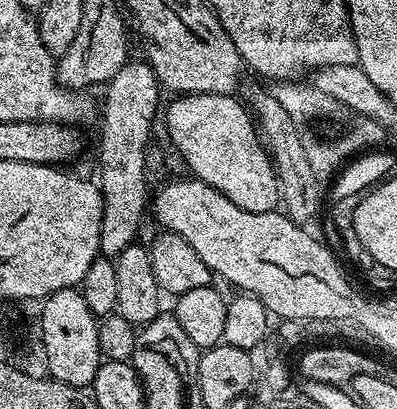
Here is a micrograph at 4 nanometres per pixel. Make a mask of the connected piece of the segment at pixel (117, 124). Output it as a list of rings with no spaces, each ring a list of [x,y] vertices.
[[[128,62],[117,70],[117,74],[106,85],[107,97],[103,100],[103,133],[99,136],[99,176],[97,183],[103,193],[103,217],[99,251],[104,257],[120,256],[130,244],[136,243],[138,227],[141,226],[149,208],[149,185],[146,182],[146,150],[152,143],[151,127],[155,124],[155,111],[159,108],[161,85],[147,62]]]

